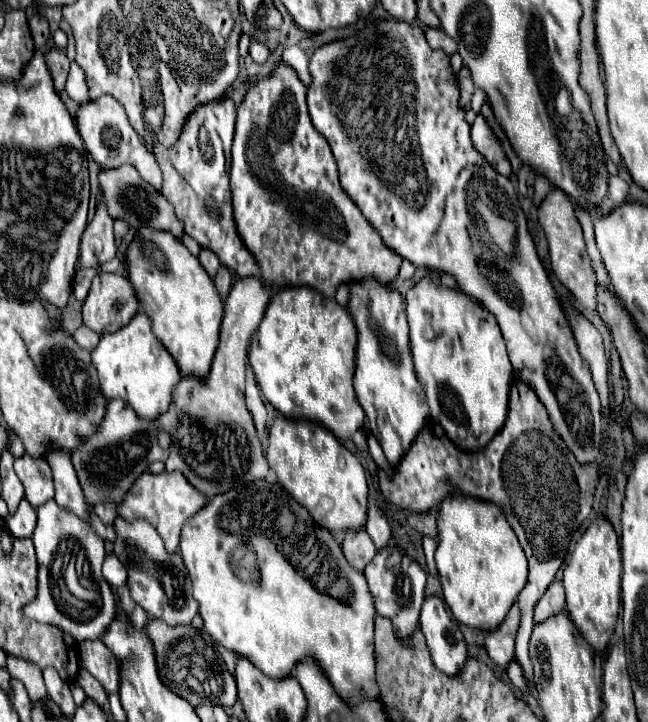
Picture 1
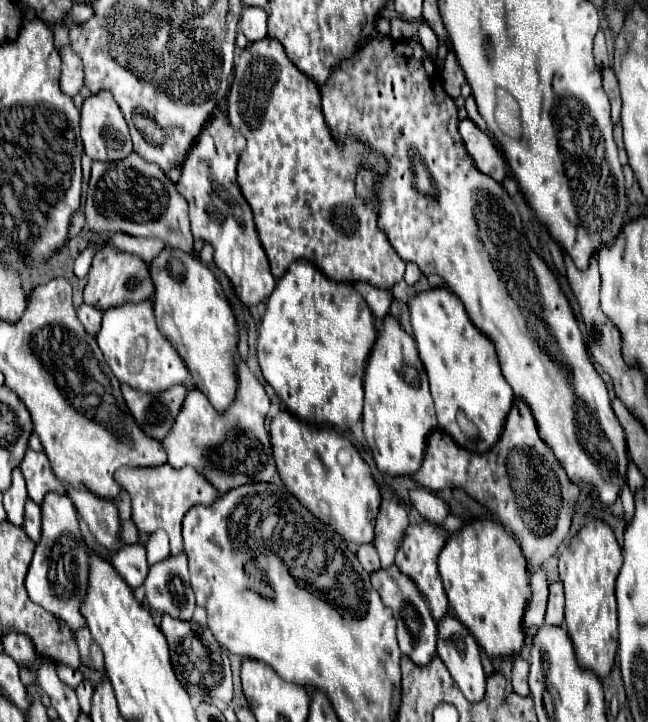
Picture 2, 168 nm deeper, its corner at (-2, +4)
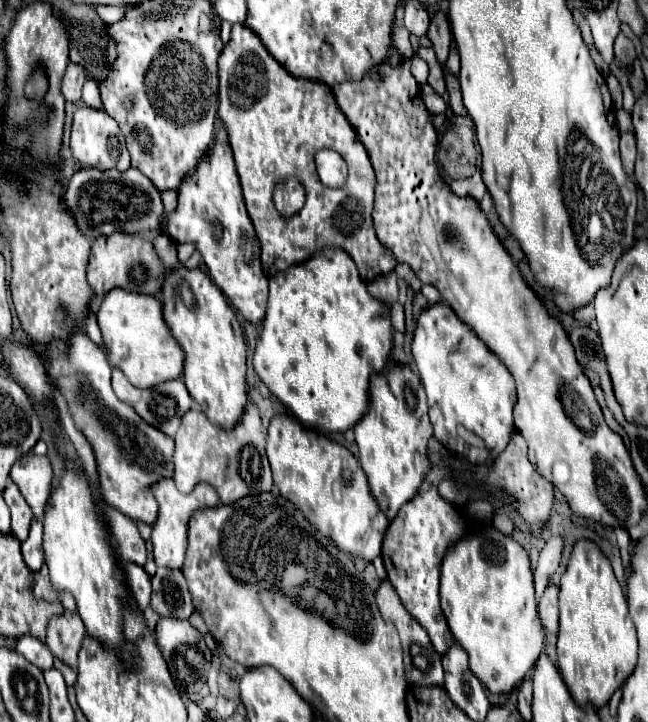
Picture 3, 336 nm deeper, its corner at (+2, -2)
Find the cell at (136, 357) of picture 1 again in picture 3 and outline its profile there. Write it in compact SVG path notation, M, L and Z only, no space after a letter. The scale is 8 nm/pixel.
M112 289L102 299L96 313L110 365L122 371L124 377L138 389L156 387L158 383L166 383L182 375L184 353L162 319L160 303L162 301L154 295L134 295L124 289Z

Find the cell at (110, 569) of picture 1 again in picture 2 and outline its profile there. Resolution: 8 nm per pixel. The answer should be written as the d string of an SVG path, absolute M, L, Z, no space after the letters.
M124 545L116 555L112 555L112 565L132 589L140 587L148 575L146 551L142 545Z

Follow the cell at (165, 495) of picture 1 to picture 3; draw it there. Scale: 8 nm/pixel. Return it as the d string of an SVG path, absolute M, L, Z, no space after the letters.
M162 479L158 481L150 493L154 495L154 499L158 501L158 519L152 525L152 545L154 545L154 563L156 567L172 567L172 569L180 569L182 561L184 561L184 553L186 553L186 523L190 519L190 515L200 509L200 507L216 507L220 503L216 491L212 485L208 483L196 483L196 487L190 493L180 493L174 485L172 479Z

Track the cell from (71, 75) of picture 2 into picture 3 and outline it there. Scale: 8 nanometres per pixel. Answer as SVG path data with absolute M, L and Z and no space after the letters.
M68 63L68 69L62 77L62 95L66 101L80 101L80 93L82 93L82 85L86 81L86 75L82 71L82 67L78 67L76 63Z

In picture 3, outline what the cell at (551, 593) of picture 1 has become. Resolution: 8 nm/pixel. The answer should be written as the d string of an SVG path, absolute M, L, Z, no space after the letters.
M548 585L544 591L544 597L538 605L538 615L540 615L540 623L548 633L558 633L558 592L556 585Z

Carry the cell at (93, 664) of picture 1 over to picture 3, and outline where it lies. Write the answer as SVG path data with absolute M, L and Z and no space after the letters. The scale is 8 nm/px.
M64 611L62 617L54 617L48 625L48 649L52 655L56 655L60 661L68 663L76 671L78 667L78 651L82 645L82 639L86 637L86 627L82 619L78 619L78 613Z

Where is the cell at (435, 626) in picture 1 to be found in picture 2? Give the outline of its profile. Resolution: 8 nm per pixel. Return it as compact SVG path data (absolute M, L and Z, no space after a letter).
M446 615L444 621L438 623L438 657L448 667L450 675L454 677L454 681L460 687L460 691L464 693L464 697L470 703L478 703L478 701L484 699L486 675L484 675L484 669L482 669L482 663L480 663L478 643L470 635L470 631L460 625L460 621L454 615Z

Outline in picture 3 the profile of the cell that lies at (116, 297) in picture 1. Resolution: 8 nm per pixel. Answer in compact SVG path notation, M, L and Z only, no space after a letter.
M114 233L110 237L98 237L92 243L90 261L88 261L88 285L94 291L94 297L100 301L108 291L120 287L130 293L144 293L144 295L158 295L162 289L164 279L164 265L160 263L152 241L142 239L140 235L128 233Z

